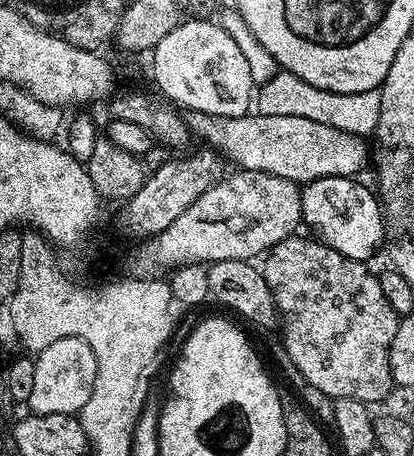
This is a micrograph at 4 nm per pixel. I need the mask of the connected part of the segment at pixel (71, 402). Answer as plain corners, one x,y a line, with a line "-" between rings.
63,337
50,343
45,349
35,354
34,387
26,402
27,408
33,414
46,413
79,414
82,407
86,407
86,399
94,391
94,379
98,371
98,363
94,359
94,351
90,351
87,343
82,339

